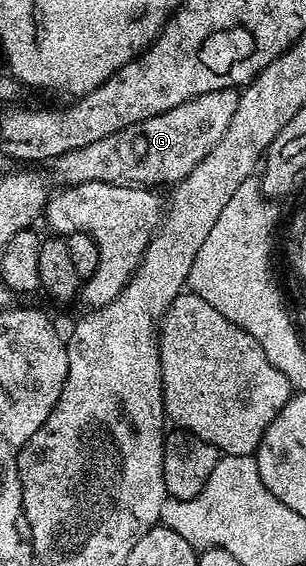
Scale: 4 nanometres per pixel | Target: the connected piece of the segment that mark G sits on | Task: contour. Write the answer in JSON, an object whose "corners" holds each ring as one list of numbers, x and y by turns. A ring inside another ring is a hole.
{"corners":[[238,89,205,93,180,103,180,107,172,107,172,111,164,111,164,115,144,119,104,139,96,139,96,143,88,143,88,147,76,147,76,151,68,151,53,161,57,184,62,187,80,183,173,186,185,179,188,171,220,143,224,131,228,131,228,123,232,123,232,115,236,115,239,96]]}

